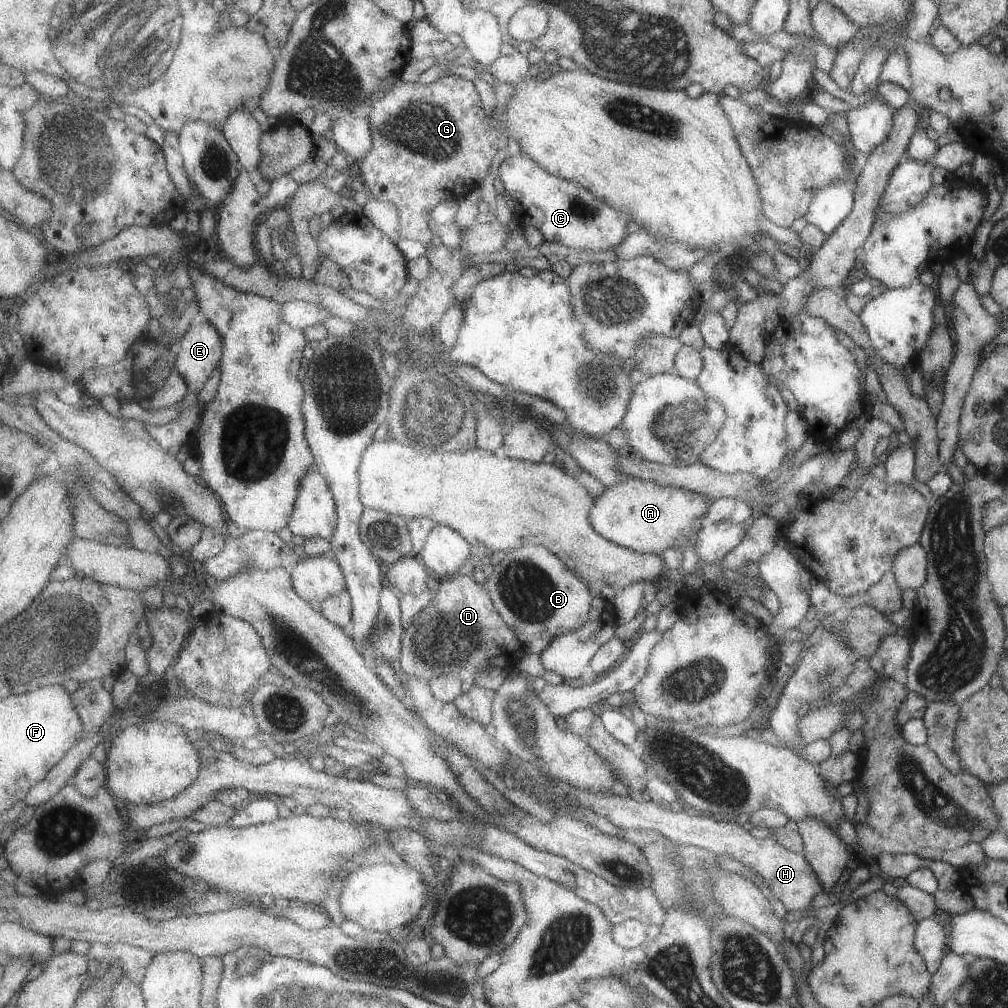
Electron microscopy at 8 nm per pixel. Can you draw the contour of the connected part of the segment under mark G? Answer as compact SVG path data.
M455 75L443 76L430 84L397 79L365 112L372 127L373 148L367 157L360 161L360 184L369 191L371 198L397 206L401 216L399 230L403 239L419 242L428 248L435 231L427 225L427 214L431 214L431 210L443 200L455 196L460 201L477 190L487 178L497 152L507 146L508 140L501 132L499 124L505 112L505 104L513 92L513 85L507 82L501 86L498 111L487 116L475 90L477 84Z

